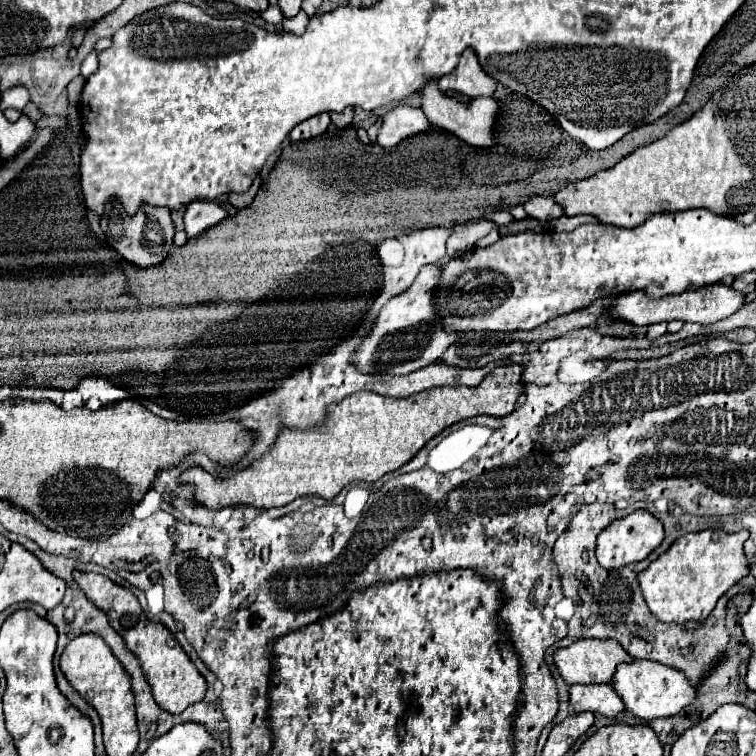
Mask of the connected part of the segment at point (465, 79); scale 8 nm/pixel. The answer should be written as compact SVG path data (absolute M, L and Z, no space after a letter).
M465 50L459 62L459 68L455 68L451 74L437 80L439 90L457 90L469 98L477 96L493 96L497 82L483 74L483 68L479 66L475 52Z

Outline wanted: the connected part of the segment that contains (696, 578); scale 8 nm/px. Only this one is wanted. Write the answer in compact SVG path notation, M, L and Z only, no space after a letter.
M701 530L693 534L685 534L683 538L675 540L671 548L661 554L657 560L649 564L647 570L639 574L639 586L643 590L645 602L649 610L661 620L661 622L689 622L689 620L705 620L711 610L715 608L717 600L743 576L749 574L749 562L743 552L743 542L747 540L749 532L741 530L735 534L723 532L723 530Z

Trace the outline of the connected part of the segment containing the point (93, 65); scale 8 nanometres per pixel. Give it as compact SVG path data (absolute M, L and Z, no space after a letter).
M96 51L91 52L83 61L81 65L80 75L87 79L91 74L98 70L98 53Z

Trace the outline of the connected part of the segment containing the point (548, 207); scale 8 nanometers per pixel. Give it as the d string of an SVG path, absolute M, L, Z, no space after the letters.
M533 196L523 204L525 212L529 218L541 220L541 222L549 222L555 218L563 216L563 208L557 206L557 202L553 198L545 198L545 196Z

